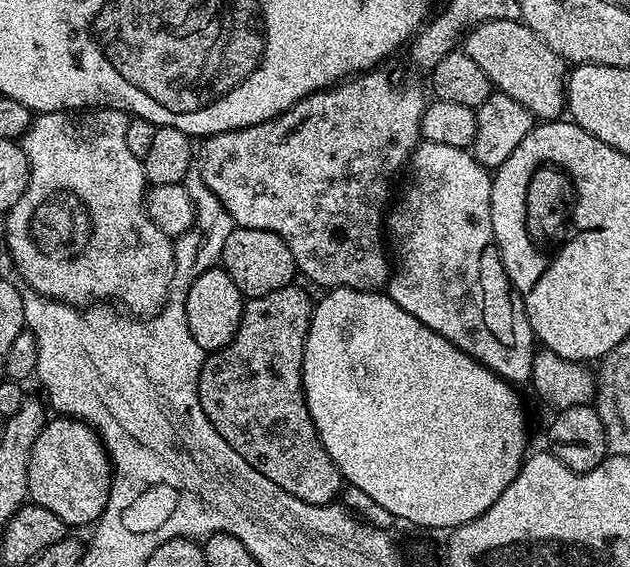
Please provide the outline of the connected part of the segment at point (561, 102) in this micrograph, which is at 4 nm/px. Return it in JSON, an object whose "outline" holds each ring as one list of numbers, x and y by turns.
{"outline":[[491,20,473,27,463,39,463,53,471,56,487,76,490,87,518,101,537,120,557,120,566,109,567,63,547,48,535,32,518,20]]}

